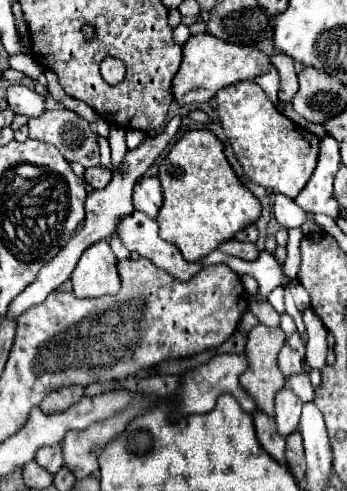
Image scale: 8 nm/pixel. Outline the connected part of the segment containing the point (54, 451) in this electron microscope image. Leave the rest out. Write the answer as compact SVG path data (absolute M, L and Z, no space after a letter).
M43 446L35 452L33 458L39 466L43 466L47 472L55 474L59 472L59 468L63 466L63 456L61 456L61 448L59 446Z

